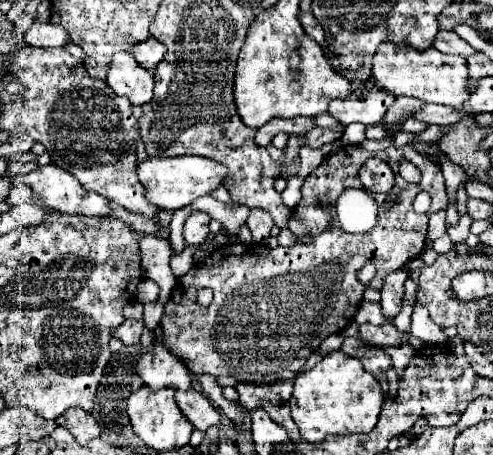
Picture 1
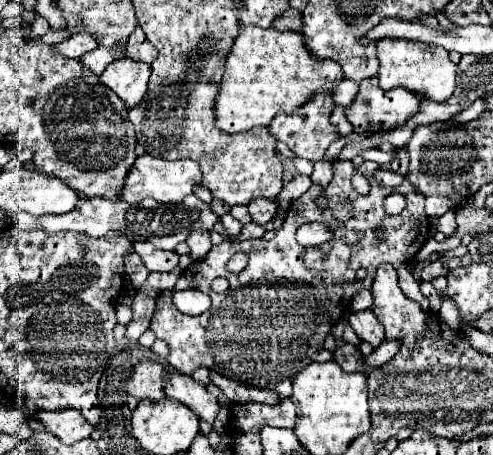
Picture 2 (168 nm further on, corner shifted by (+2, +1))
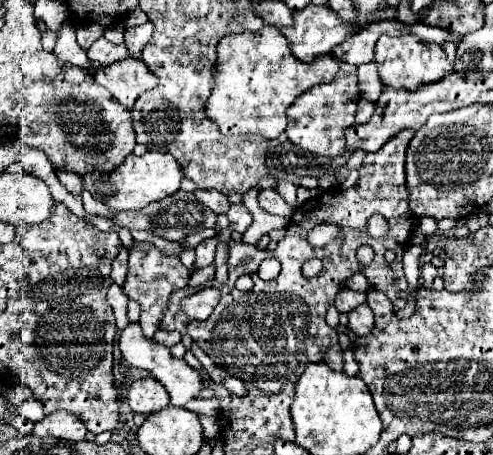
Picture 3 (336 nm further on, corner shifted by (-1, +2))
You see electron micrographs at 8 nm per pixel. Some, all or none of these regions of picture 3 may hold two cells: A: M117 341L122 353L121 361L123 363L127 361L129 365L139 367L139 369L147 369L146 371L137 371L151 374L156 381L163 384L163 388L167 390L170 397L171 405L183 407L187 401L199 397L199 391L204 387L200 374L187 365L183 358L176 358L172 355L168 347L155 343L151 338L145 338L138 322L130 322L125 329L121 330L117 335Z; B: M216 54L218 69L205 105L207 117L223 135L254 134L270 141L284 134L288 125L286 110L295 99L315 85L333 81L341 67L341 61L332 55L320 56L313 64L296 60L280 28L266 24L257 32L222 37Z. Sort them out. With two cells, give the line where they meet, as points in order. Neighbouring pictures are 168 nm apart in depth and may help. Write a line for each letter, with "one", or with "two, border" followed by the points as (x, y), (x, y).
A: one
B: one

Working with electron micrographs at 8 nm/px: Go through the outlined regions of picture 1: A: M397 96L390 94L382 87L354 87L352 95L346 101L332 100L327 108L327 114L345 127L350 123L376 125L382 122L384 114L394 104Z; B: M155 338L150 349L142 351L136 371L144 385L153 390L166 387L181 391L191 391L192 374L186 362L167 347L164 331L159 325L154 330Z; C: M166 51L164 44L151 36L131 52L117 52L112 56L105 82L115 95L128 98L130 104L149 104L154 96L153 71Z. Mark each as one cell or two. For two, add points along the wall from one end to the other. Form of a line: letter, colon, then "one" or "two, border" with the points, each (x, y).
A: one
B: one
C: two, border (132, 52), (134, 59), (152, 72)

